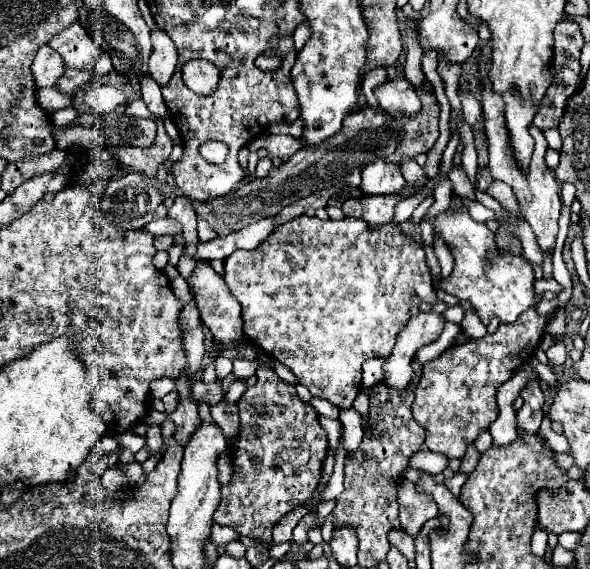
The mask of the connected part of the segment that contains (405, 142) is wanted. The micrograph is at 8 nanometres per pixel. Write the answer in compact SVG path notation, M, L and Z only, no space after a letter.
M404 18L406 22L406 64L404 74L412 76L412 84L416 84L418 98L422 102L422 110L418 116L406 116L406 120L394 120L390 114L366 108L362 112L356 112L354 116L346 116L342 122L342 130L334 134L332 138L326 138L318 148L302 148L292 158L288 158L278 168L272 168L266 178L252 178L246 184L242 184L240 190L236 190L236 198L216 198L210 202L204 202L196 208L196 214L204 218L212 230L220 236L226 236L234 230L240 230L248 224L254 224L262 220L262 216L276 216L284 206L316 192L328 186L358 186L362 168L378 158L378 152L382 150L384 158L402 164L406 158L414 160L418 154L428 154L432 146L438 140L438 118L440 118L440 106L436 102L436 96L430 88L430 92L422 92L422 80L426 80L422 70L422 52L416 38L416 20Z

